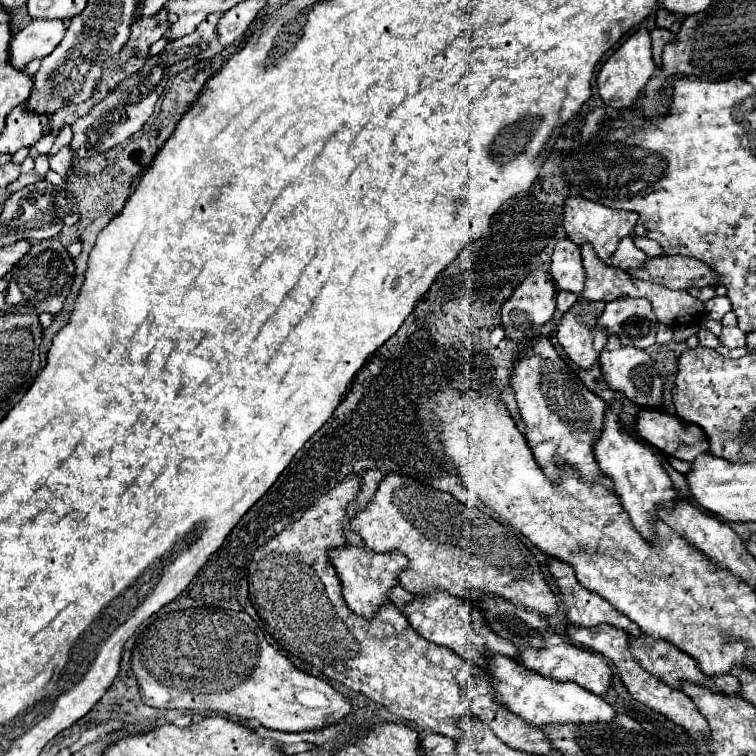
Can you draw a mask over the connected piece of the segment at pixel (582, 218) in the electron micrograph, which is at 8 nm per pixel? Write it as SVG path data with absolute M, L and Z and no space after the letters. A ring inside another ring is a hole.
M570 196L564 204L564 230L566 236L576 244L592 244L596 256L600 260L608 260L614 250L618 248L618 242L624 236L630 236L634 232L634 224L638 220L638 214L626 212L626 210L612 210L606 206L598 206L596 202L590 202L582 196Z

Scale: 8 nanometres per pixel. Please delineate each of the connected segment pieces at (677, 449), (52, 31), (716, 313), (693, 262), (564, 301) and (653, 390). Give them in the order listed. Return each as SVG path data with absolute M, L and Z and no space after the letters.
M640 412L634 420L634 430L648 444L678 460L694 462L698 456L710 454L708 438L696 424L686 424L666 412Z
M30 20L30 24L12 36L10 58L16 68L24 68L36 58L48 56L64 38L62 20Z
M714 296L712 300L706 302L706 314L714 320L722 320L722 316L730 310L732 310L732 306L730 306L730 300L726 296Z
M686 256L650 258L644 268L630 270L630 274L640 280L662 284L670 290L688 290L690 286L704 288L718 284L718 276L708 264Z
M560 290L556 300L558 300L558 310L560 310L560 312L566 312L566 310L568 310L576 300L578 300L578 296L576 296L576 294L572 294L572 292Z
M608 336L608 344L600 352L600 370L606 378L608 386L616 392L624 392L626 398L632 402L644 406L644 408L660 408L662 406L662 380L654 370L652 358L634 346L622 346L622 342L616 336Z

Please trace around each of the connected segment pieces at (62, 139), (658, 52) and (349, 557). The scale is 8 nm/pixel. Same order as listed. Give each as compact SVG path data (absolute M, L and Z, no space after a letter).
M71 125L65 126L62 129L62 131L60 132L54 145L52 146L50 151L47 153L47 155L49 157L55 156L63 146L65 146L71 142L72 137L73 137L72 126Z
M654 28L654 30L650 32L650 36L652 36L654 62L656 62L656 66L660 66L660 64L662 64L662 50L664 50L664 46L666 46L666 44L670 44L670 42L674 42L674 40L676 40L676 34L674 34L674 32L670 32L670 30Z
M352 544L330 550L328 558L340 578L344 602L354 614L364 618L372 618L374 610L378 610L380 604L390 602L388 592L394 584L398 584L398 572L406 568L406 556L402 556L400 552L374 552L366 546L352 546Z

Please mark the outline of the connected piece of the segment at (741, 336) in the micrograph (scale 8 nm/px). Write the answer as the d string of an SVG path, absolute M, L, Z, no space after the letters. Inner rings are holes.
M722 328L720 334L720 342L728 348L738 348L738 346L746 346L746 334L740 328Z

